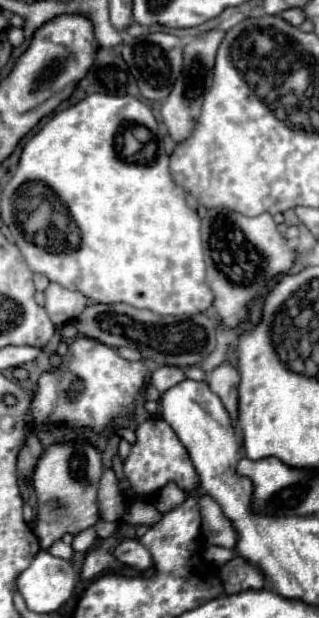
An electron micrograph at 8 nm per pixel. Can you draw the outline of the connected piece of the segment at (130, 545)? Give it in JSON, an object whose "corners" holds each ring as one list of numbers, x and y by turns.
{"corners":[[122,540,114,552,116,560,120,560,122,564,128,564,136,570,146,570,152,564,152,556,150,552,138,542,138,540]]}

